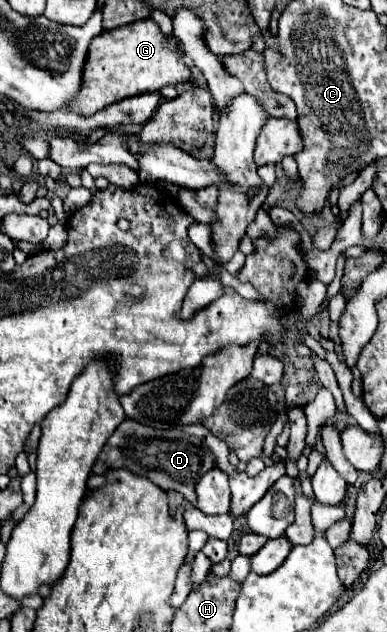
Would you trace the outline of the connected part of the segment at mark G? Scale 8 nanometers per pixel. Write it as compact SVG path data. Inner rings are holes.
M150 17L144 21L136 21L132 25L102 31L90 43L82 91L68 105L68 109L82 115L92 115L104 109L106 105L112 105L132 95L162 91L168 85L176 87L190 83L192 71L188 65L180 61L182 55L184 53L180 49L180 41L174 35L162 33L158 23L154 23Z

